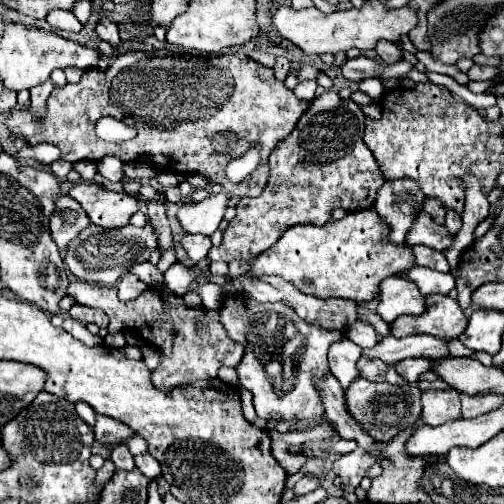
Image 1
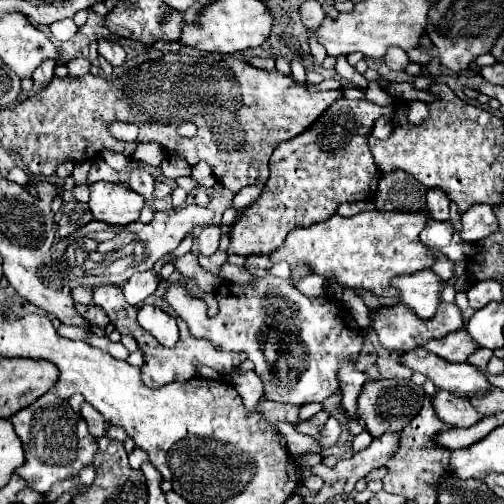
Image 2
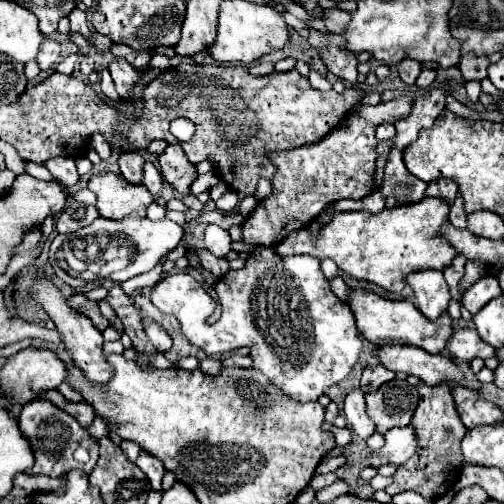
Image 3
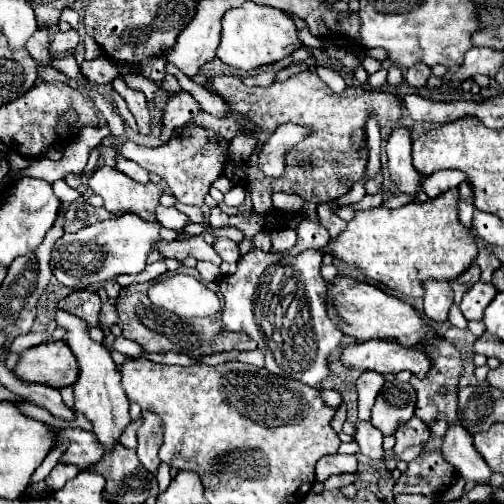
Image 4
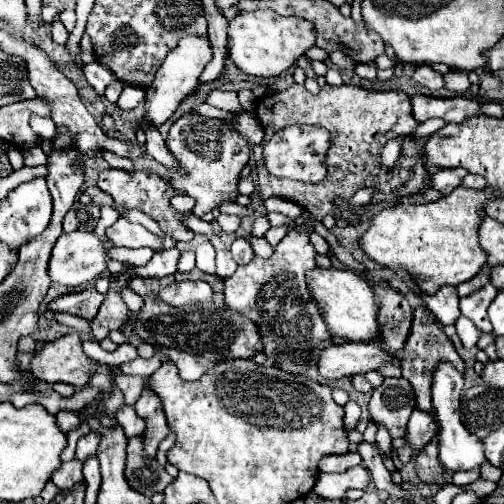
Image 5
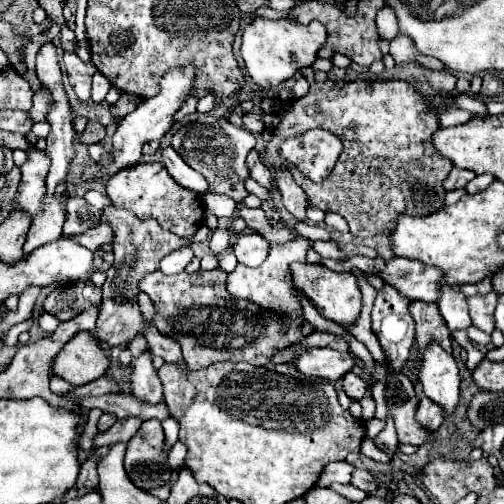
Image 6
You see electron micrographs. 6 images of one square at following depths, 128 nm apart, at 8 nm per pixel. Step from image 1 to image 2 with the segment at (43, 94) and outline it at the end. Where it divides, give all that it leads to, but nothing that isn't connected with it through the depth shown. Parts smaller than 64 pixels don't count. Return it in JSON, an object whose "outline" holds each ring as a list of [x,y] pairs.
{"outline":[[[46,60],[44,64],[40,64],[40,68],[36,68],[36,72],[32,74],[36,86],[46,86],[54,78],[54,64],[54,60]]]}

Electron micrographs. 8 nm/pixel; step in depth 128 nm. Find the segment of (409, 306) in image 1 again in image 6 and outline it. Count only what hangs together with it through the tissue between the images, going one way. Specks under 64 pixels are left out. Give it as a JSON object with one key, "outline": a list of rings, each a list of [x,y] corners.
{"outline":[[[444,288],[442,298],[438,300],[440,306],[440,314],[444,316],[450,332],[454,330],[462,330],[468,328],[470,316],[468,316],[468,304],[466,304],[466,296],[460,290],[454,288]]]}

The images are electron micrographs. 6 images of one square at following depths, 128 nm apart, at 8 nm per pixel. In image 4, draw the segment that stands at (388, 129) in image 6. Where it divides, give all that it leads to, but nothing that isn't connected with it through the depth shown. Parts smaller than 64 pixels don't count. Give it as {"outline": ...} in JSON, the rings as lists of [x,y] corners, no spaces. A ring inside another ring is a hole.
{"outline":[[[298,72],[294,76],[290,76],[286,82],[274,82],[270,88],[248,88],[242,84],[242,80],[238,76],[220,76],[220,78],[212,78],[210,86],[228,106],[230,106],[230,114],[226,118],[214,118],[206,112],[200,112],[194,122],[198,126],[210,128],[214,130],[218,136],[232,140],[236,134],[254,134],[254,136],[270,136],[280,124],[284,122],[294,122],[300,126],[310,126],[314,132],[302,142],[298,144],[288,156],[286,156],[286,174],[282,178],[270,178],[264,176],[264,172],[260,172],[258,164],[256,164],[256,154],[250,156],[248,166],[244,166],[246,172],[246,186],[250,190],[252,196],[252,204],[254,204],[254,212],[264,214],[270,210],[270,198],[274,192],[286,192],[286,194],[298,194],[302,200],[312,200],[314,204],[324,204],[328,200],[336,200],[340,196],[344,196],[346,192],[350,192],[350,186],[358,180],[364,178],[366,174],[366,164],[368,164],[368,150],[366,150],[366,120],[368,116],[376,116],[378,126],[386,128],[386,126],[396,126],[398,120],[402,118],[402,102],[398,96],[390,96],[388,92],[370,92],[364,90],[360,86],[348,86],[342,94],[334,94],[320,78],[316,72]],[[300,160],[312,160],[312,170],[304,170],[300,168]]]}

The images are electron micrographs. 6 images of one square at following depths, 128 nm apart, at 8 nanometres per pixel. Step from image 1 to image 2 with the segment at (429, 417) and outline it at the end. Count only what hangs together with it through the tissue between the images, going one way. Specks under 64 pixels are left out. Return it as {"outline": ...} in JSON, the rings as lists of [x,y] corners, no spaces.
{"outline":[[[440,390],[434,396],[434,408],[444,424],[450,424],[456,428],[470,428],[472,424],[476,424],[476,420],[484,418],[472,408],[468,398],[460,398],[444,390]]]}

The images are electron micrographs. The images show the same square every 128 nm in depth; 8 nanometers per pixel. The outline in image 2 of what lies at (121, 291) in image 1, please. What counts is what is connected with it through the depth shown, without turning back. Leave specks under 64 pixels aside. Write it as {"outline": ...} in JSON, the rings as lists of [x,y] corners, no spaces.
{"outline":[[[152,270],[134,272],[132,278],[122,286],[126,302],[128,304],[140,304],[140,302],[144,302],[156,290],[158,282],[160,282],[160,278]]]}

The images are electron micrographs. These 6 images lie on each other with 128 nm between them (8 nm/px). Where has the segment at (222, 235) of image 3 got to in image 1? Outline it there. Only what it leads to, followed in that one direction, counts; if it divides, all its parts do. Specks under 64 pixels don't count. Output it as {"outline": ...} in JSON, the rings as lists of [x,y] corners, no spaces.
{"outline":[[[184,234],[182,236],[182,246],[188,252],[188,256],[198,262],[202,258],[206,258],[208,250],[212,248],[210,236],[200,236],[200,234]]]}

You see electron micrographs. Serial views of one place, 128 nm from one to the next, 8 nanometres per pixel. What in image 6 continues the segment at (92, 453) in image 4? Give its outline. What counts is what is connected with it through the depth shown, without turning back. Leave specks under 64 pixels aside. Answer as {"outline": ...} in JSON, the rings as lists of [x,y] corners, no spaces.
{"outline":[[[136,418],[118,420],[108,432],[98,434],[94,438],[94,446],[108,446],[108,444],[116,444],[116,442],[128,442],[138,432],[140,424],[142,424],[142,420],[136,420]]]}

